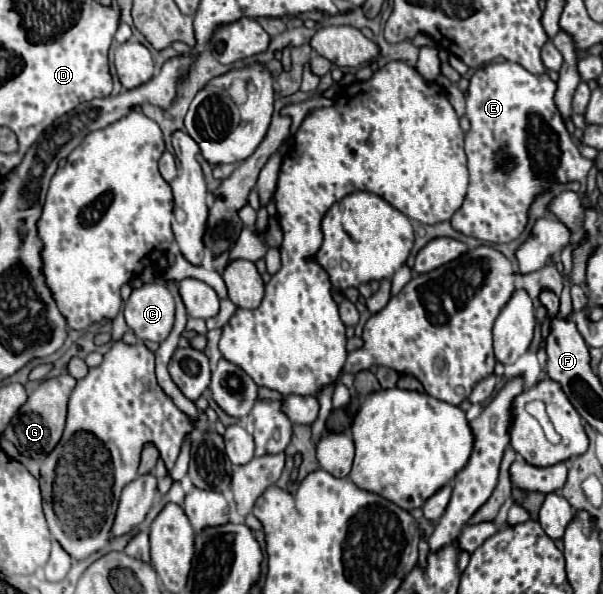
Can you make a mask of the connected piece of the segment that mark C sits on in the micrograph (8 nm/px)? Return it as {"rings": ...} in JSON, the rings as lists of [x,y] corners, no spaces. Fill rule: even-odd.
{"rings":[[[149,282],[133,290],[125,304],[127,326],[141,340],[163,342],[175,320],[175,302],[161,282]]]}

